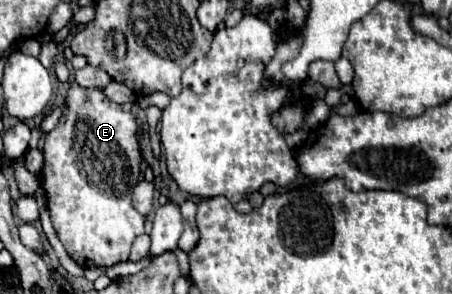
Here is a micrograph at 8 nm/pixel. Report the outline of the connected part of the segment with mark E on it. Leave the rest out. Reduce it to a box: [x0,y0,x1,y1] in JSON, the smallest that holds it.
[44,82,144,270]

